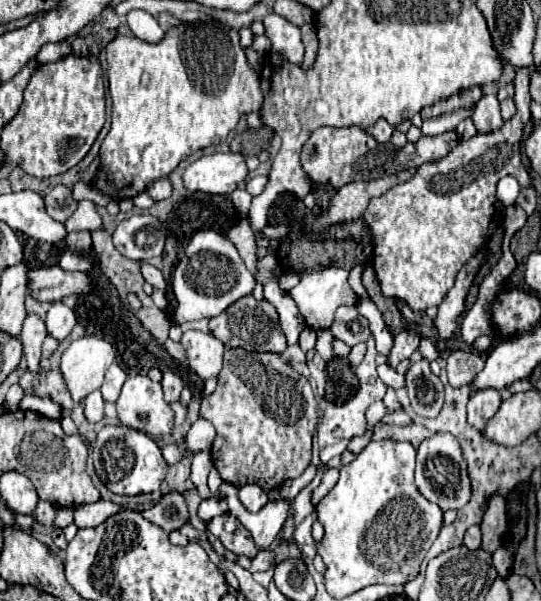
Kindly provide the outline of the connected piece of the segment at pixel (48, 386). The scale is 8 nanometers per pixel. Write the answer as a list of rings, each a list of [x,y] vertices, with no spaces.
[[[29,370],[23,374],[23,378],[19,380],[21,388],[25,390],[25,394],[31,396],[53,396],[65,410],[73,410],[75,406],[79,406],[69,390],[67,384],[63,382],[63,376],[59,372],[43,372],[43,374],[31,374]]]

